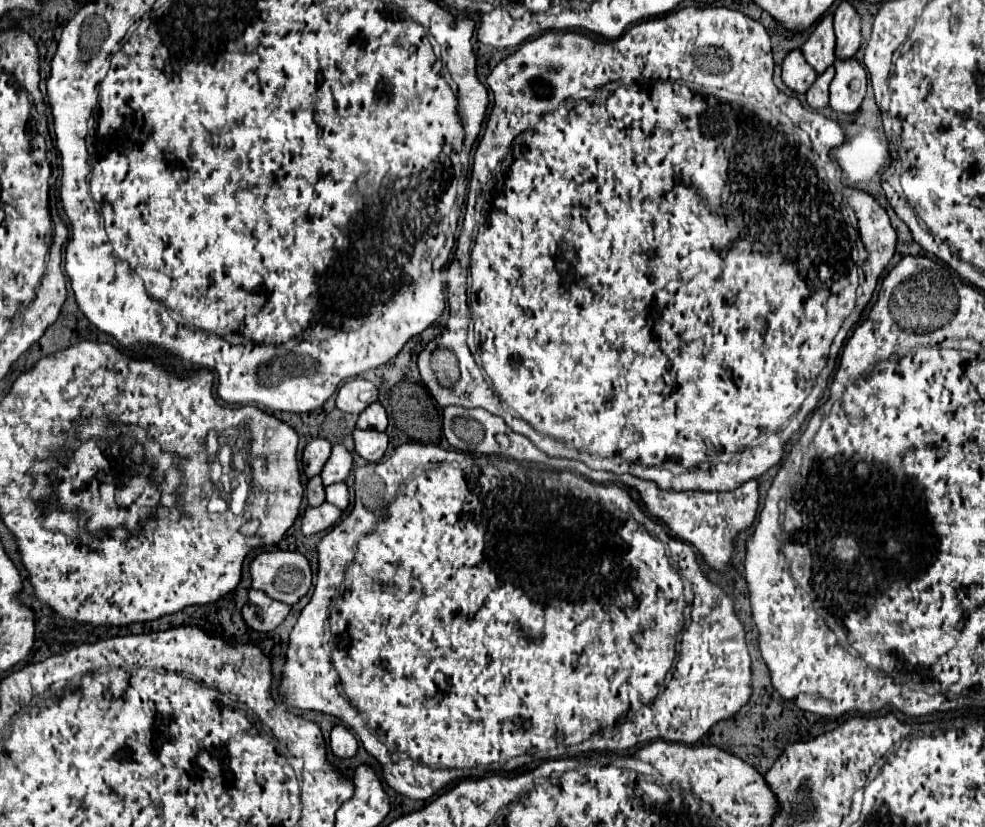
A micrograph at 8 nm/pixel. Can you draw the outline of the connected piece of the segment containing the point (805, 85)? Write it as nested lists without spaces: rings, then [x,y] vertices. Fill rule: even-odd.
[[[798,48],[788,52],[788,56],[782,62],[782,80],[788,88],[804,94],[816,80],[816,76],[816,70],[806,62],[804,54]]]

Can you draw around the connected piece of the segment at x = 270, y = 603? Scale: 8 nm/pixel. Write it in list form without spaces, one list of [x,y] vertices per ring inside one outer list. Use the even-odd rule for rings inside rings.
[[[250,590],[248,602],[242,608],[242,616],[252,630],[270,632],[284,622],[290,610],[292,610],[290,604],[278,602],[262,590]]]

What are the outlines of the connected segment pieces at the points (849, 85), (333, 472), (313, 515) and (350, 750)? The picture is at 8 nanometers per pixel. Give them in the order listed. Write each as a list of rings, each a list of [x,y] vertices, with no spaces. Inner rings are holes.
[[[856,58],[836,60],[836,76],[830,84],[830,108],[836,112],[856,112],[866,94],[866,70]]]
[[[332,446],[332,454],[320,474],[324,486],[344,482],[348,478],[348,474],[352,472],[352,466],[354,466],[352,454],[344,446]]]
[[[324,502],[318,508],[308,508],[302,516],[302,534],[314,536],[314,534],[326,532],[332,526],[336,526],[340,518],[342,518],[342,510],[338,510],[336,506],[330,506],[328,502]]]
[[[338,724],[338,726],[332,728],[330,748],[338,758],[352,758],[358,750],[358,740],[346,726]]]

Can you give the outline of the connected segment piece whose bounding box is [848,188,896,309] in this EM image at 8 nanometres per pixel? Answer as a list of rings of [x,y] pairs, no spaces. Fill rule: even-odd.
[[[852,188],[852,196],[848,196],[848,202],[850,202],[850,206],[854,206],[854,212],[858,214],[858,228],[860,228],[860,234],[862,234],[862,242],[866,242],[866,250],[868,250],[868,260],[863,265],[865,281],[861,286],[861,294],[858,294],[856,297],[857,304],[862,306],[863,309],[866,308],[866,304],[872,298],[872,292],[874,292],[874,288],[878,284],[878,278],[880,278],[882,270],[886,268],[886,264],[894,256],[894,250],[896,250],[896,232],[890,226],[886,210],[868,192]]]

